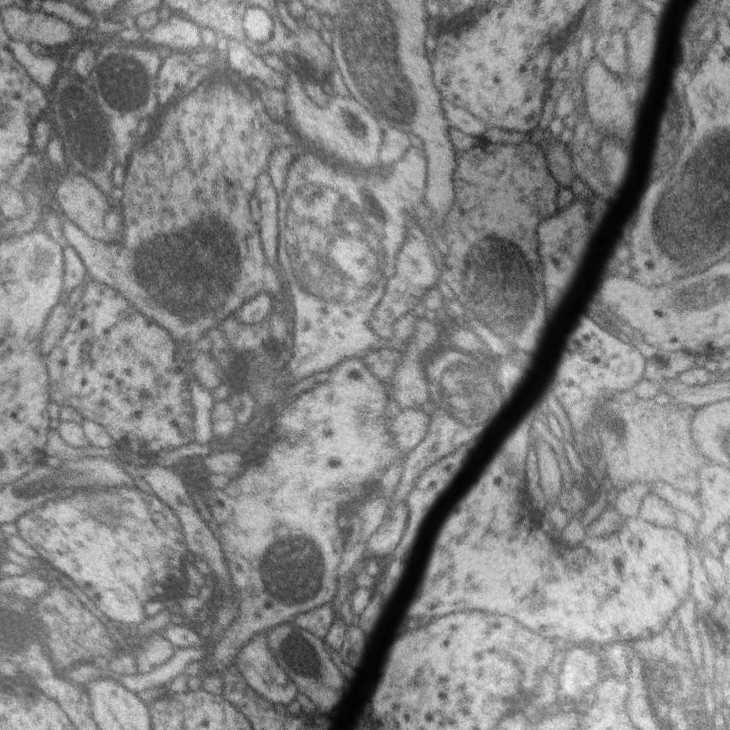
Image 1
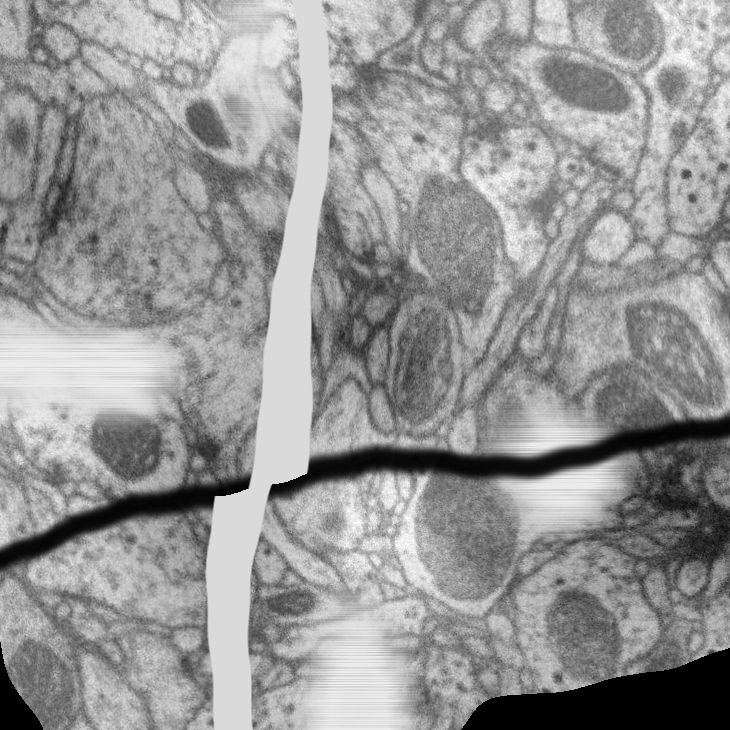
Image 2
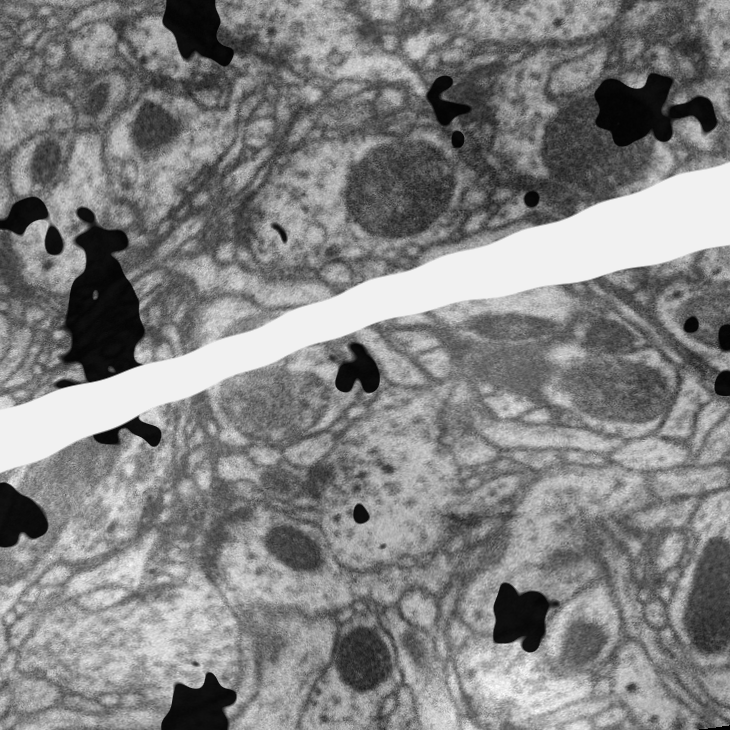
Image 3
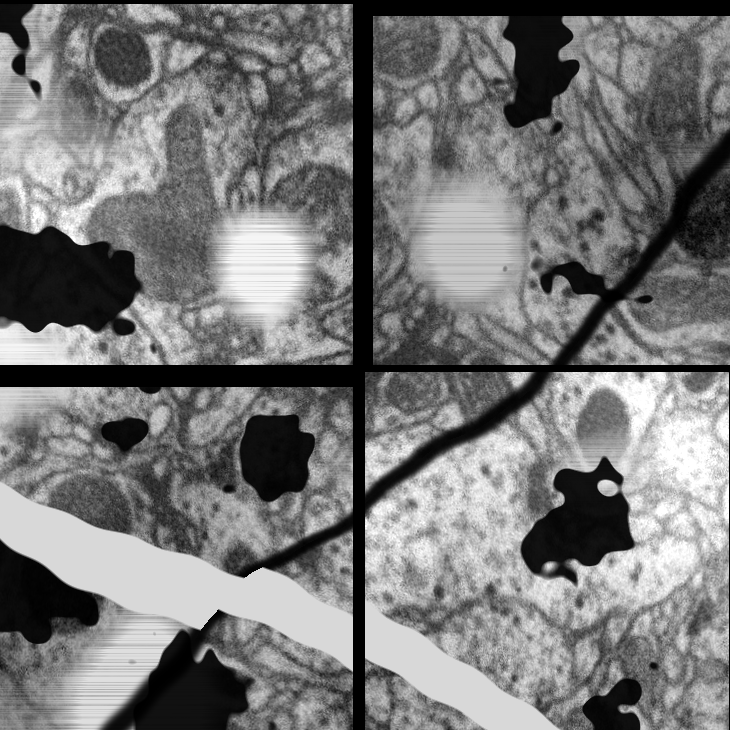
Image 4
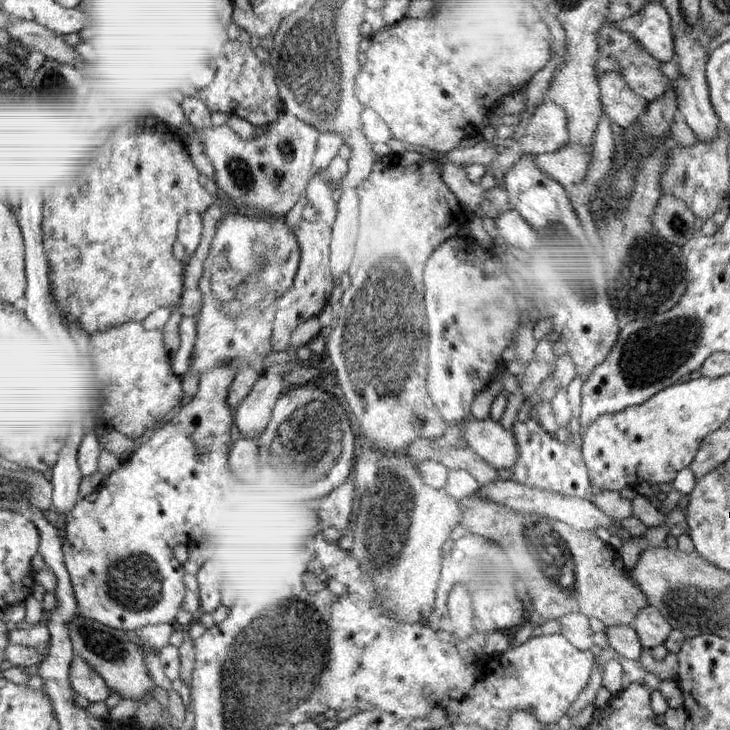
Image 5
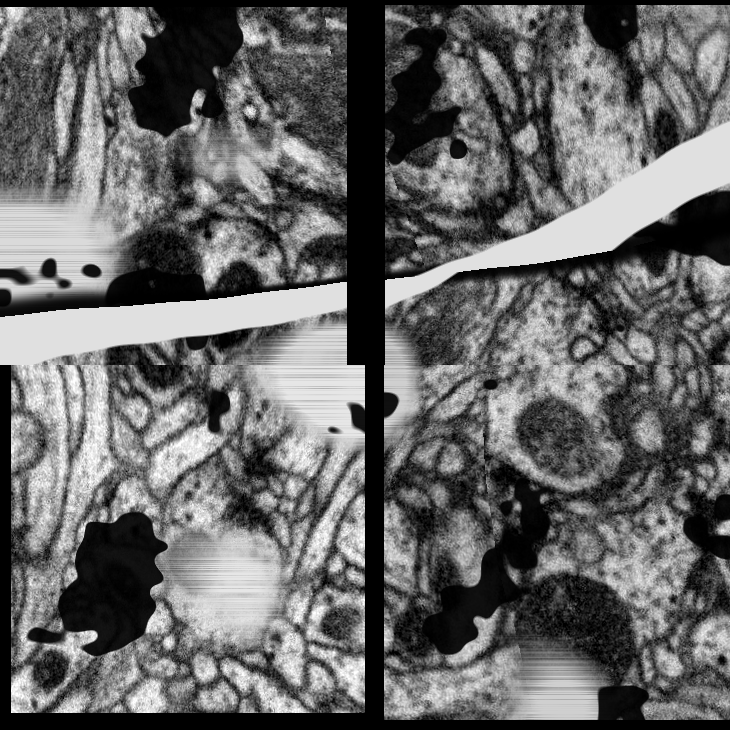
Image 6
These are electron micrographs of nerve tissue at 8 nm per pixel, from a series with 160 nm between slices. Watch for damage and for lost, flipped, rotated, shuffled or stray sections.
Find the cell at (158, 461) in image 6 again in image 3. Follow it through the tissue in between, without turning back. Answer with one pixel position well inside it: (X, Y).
(416, 606)

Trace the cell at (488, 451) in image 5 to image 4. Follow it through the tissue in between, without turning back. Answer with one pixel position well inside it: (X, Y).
(548, 346)

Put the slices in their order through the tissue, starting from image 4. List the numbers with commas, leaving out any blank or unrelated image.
4, 1, 5, 2, 3, 6

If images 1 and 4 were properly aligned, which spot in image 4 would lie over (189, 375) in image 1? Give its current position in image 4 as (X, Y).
(162, 350)

